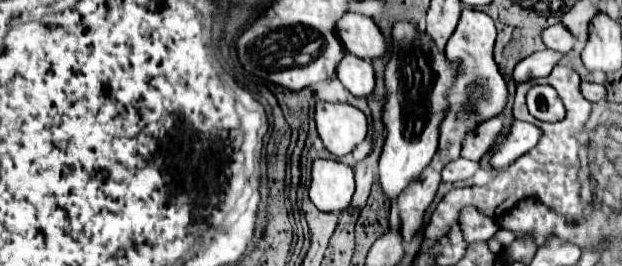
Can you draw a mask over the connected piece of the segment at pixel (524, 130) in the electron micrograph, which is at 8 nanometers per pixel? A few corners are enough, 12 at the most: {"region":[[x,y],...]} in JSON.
{"region":[[514,121],[506,141],[490,159],[492,167],[514,163],[542,137],[540,127]]}

